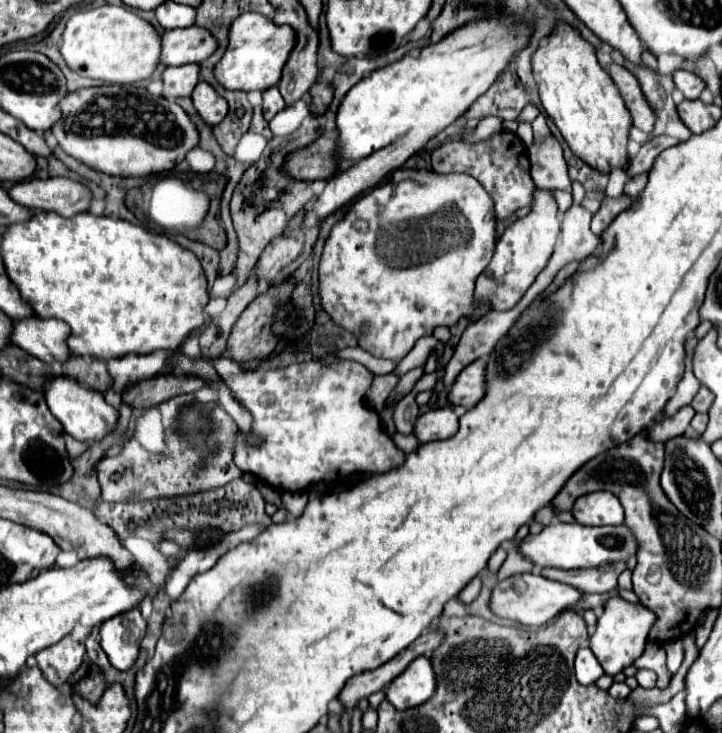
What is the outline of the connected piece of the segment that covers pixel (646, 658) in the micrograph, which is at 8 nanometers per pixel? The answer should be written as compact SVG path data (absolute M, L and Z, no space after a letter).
M648 641L642 657L634 661L634 667L636 667L636 669L652 669L652 671L658 675L656 687L660 687L660 689L666 689L666 687L668 687L668 683L670 683L670 673L668 673L668 669L666 669L666 653L664 653L662 643L652 643L652 641Z

